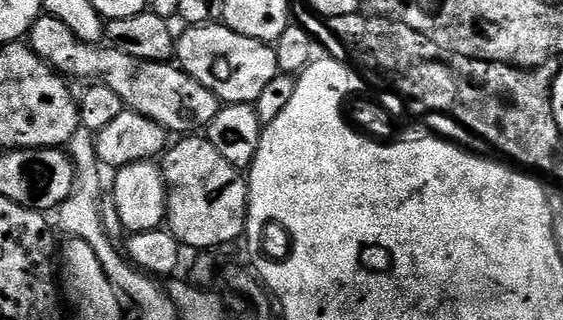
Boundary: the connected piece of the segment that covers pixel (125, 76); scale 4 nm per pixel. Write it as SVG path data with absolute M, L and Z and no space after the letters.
M39 16L28 33L28 42L35 53L61 75L76 74L83 80L106 84L120 95L127 109L152 118L170 134L201 133L216 118L220 107L218 95L208 86L200 86L185 68L174 62L145 61L130 57L106 44L90 44L78 39L59 19Z

